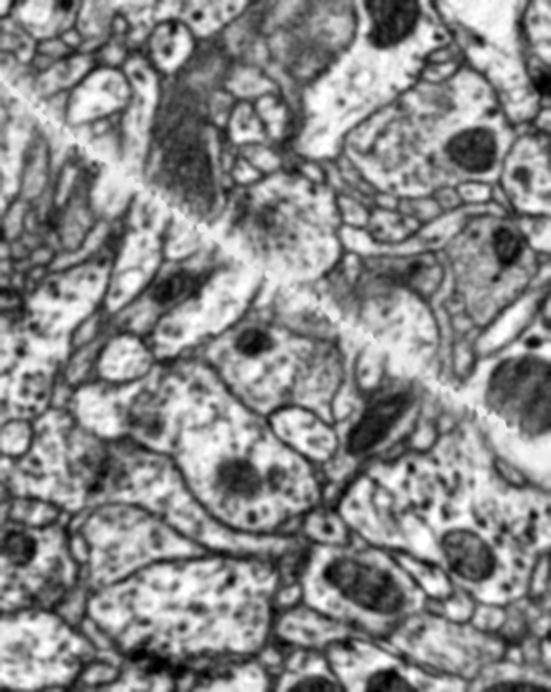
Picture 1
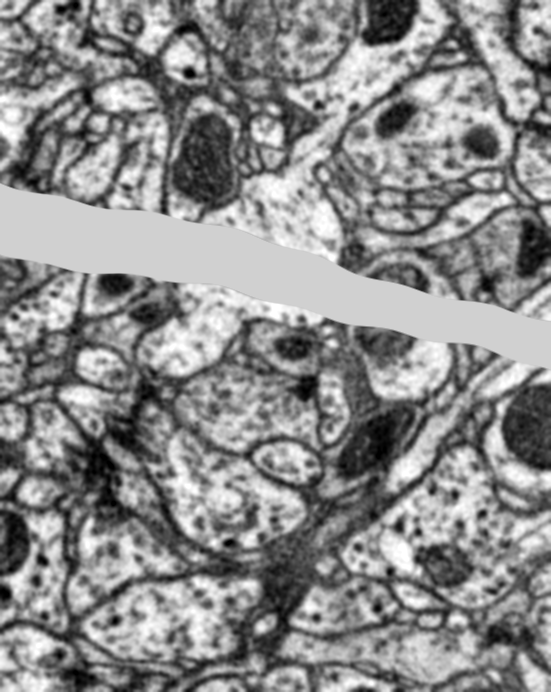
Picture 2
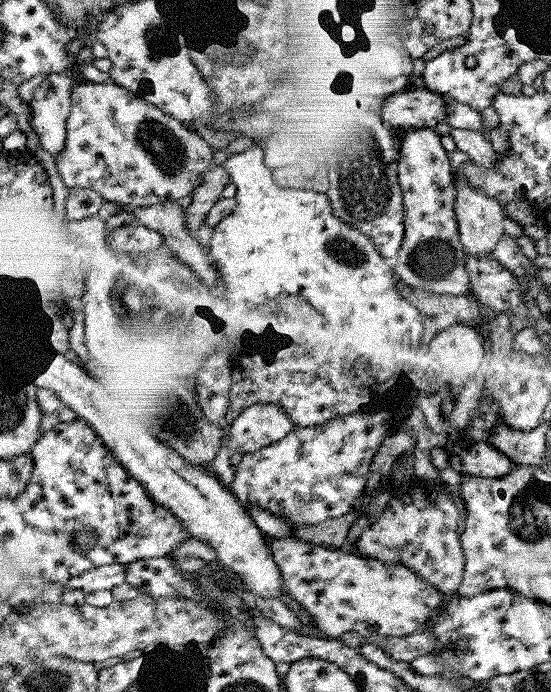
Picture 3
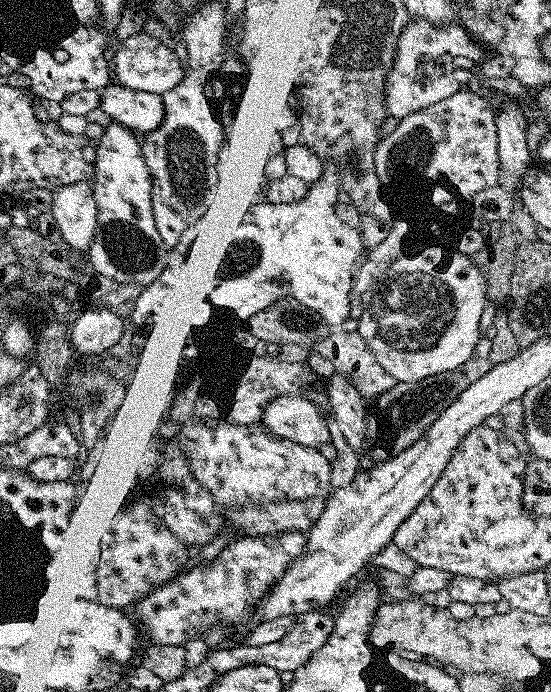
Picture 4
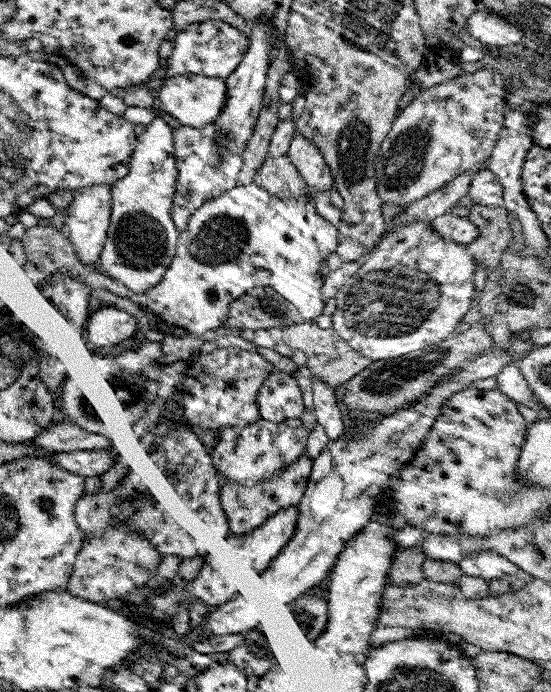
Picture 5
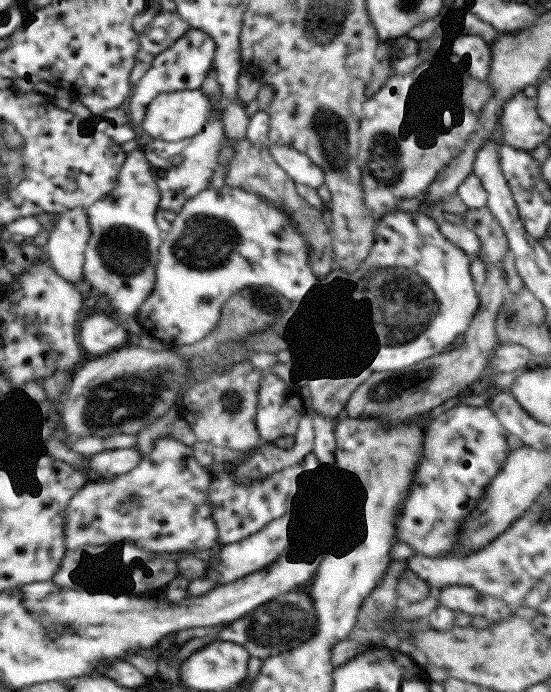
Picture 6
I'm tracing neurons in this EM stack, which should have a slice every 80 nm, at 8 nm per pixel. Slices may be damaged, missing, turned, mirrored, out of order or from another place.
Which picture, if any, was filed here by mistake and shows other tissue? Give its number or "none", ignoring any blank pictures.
none

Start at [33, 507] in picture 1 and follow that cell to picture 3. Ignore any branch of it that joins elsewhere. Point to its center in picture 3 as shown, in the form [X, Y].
[484, 461]

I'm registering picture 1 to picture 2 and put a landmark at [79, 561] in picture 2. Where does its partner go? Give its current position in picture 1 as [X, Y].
[93, 557]

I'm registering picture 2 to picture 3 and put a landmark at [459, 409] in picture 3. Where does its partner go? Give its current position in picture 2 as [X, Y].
[78, 429]

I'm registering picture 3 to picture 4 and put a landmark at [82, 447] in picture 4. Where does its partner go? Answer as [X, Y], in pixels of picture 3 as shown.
[442, 442]

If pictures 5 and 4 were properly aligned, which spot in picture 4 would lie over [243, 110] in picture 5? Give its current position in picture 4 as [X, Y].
[196, 123]

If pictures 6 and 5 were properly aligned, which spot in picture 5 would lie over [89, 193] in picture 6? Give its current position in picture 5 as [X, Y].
[103, 178]

